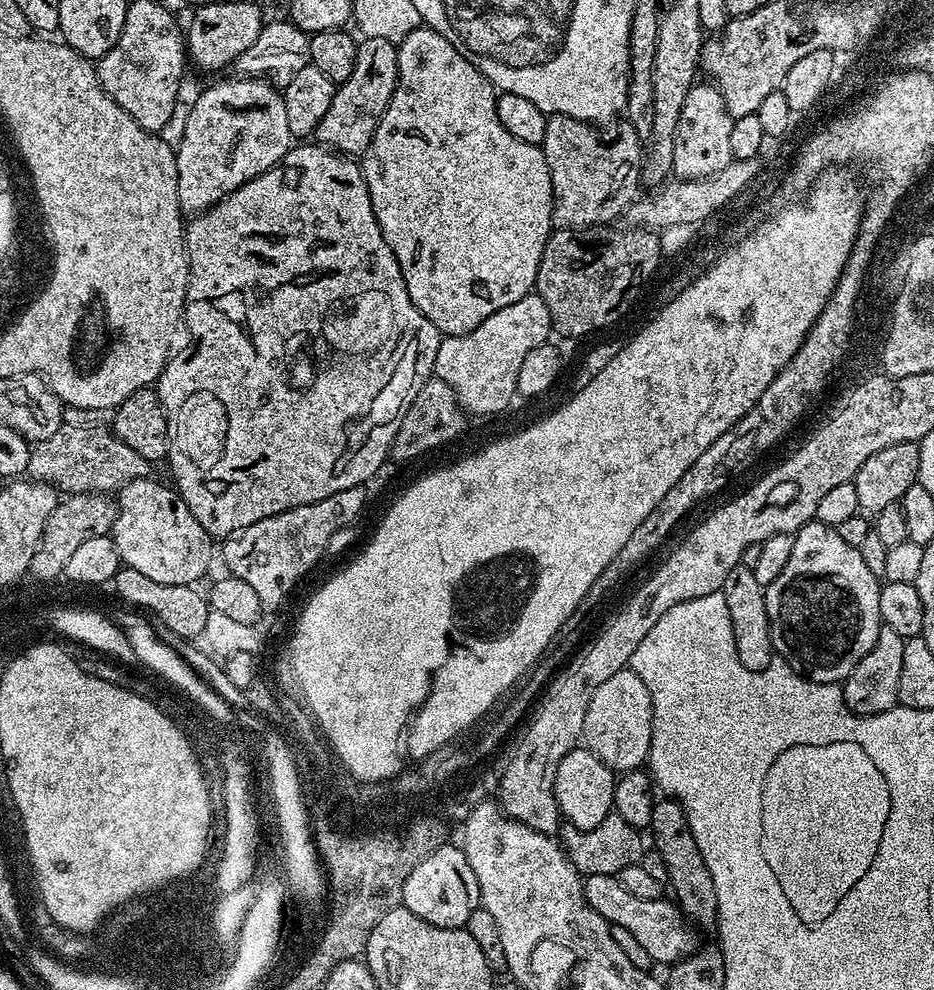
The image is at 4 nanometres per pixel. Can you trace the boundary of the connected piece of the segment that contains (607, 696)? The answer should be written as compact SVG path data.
M630 670L614 674L614 678L606 678L598 690L590 698L590 706L586 710L583 743L613 773L623 774L635 772L648 759L650 738L652 737L652 694L646 690L646 684Z

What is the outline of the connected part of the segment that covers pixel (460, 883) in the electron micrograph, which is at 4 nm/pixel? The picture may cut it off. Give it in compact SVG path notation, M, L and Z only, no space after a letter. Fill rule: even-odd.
M448 847L435 848L430 855L422 858L422 862L418 862L418 866L414 866L414 870L410 870L410 874L402 886L402 904L403 907L410 910L410 914L418 914L418 918L422 918L422 922L430 922L430 926L463 928L467 925L470 914L474 914L474 910L481 907L478 878L474 878L474 870L470 870L470 862L466 862L463 847Z

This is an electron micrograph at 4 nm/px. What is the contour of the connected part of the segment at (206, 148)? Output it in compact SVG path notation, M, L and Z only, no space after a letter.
M251 74L235 78L210 85L196 101L191 101L182 142L174 149L181 213L199 214L214 207L238 186L279 164L293 147L281 89Z

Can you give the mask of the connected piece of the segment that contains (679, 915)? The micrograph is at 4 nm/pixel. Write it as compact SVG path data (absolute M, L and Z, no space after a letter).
M606 874L585 876L583 881L584 897L589 906L598 910L598 914L602 914L602 918L606 918L613 928L621 928L634 934L634 938L638 938L639 944L646 949L646 954L650 954L653 965L671 966L696 951L697 929L689 923L680 907L671 899L637 898L619 883L617 877Z

